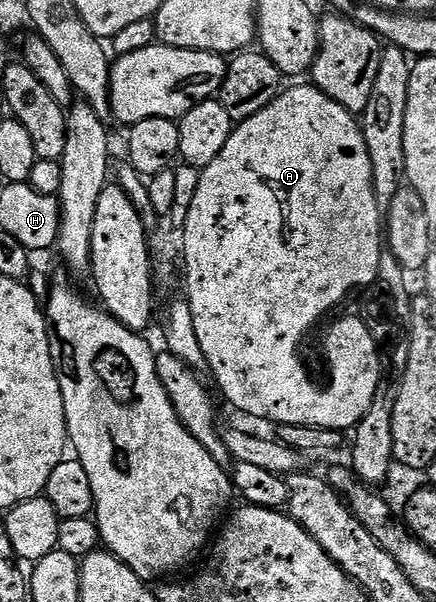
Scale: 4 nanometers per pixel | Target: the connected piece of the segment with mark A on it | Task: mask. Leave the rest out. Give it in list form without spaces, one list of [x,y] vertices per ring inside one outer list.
[[[314,85],[308,87],[292,87],[281,90],[280,95],[266,109],[254,113],[254,117],[233,126],[230,141],[226,141],[226,149],[214,157],[210,166],[203,168],[198,181],[198,193],[194,193],[194,205],[190,205],[190,213],[186,217],[186,225],[182,228],[184,235],[184,265],[182,261],[182,279],[188,282],[186,298],[194,317],[195,332],[199,344],[209,363],[211,377],[216,378],[220,391],[225,400],[237,407],[245,416],[253,415],[256,419],[269,419],[280,427],[294,425],[302,417],[303,422],[313,423],[315,427],[329,427],[335,431],[347,432],[355,428],[360,419],[370,409],[374,401],[374,393],[380,380],[380,353],[376,350],[376,339],[370,333],[367,322],[363,318],[340,319],[328,331],[328,344],[322,347],[326,356],[328,376],[334,386],[326,396],[319,398],[316,387],[308,384],[308,379],[301,374],[301,367],[292,358],[299,349],[297,340],[301,335],[313,330],[320,315],[333,310],[335,299],[341,298],[344,291],[353,283],[364,283],[373,275],[380,275],[380,247],[382,251],[382,211],[375,205],[369,207],[344,207],[344,191],[365,191],[368,197],[374,196],[372,184],[372,166],[370,153],[366,149],[364,133],[360,130],[357,116],[342,105],[338,105],[326,93],[322,93]]]

